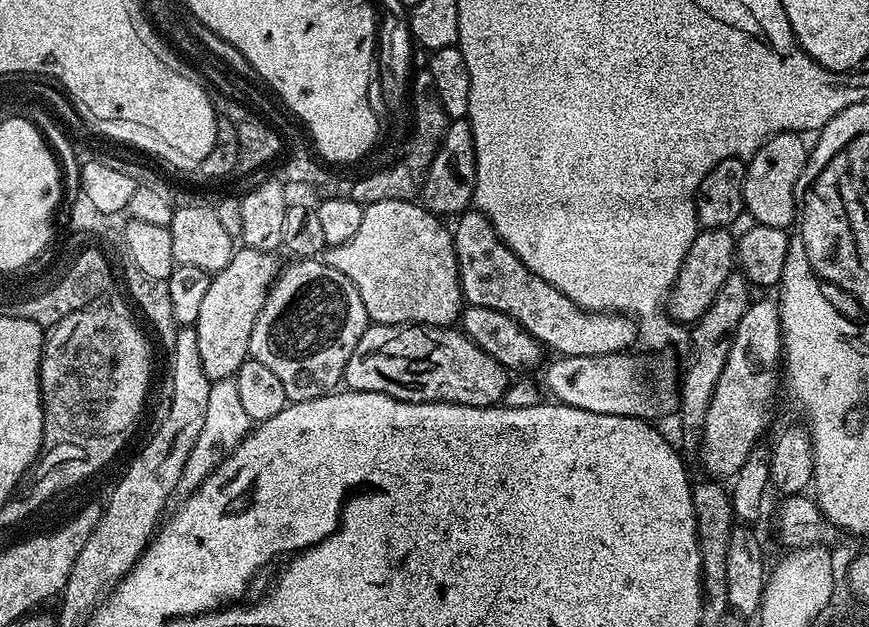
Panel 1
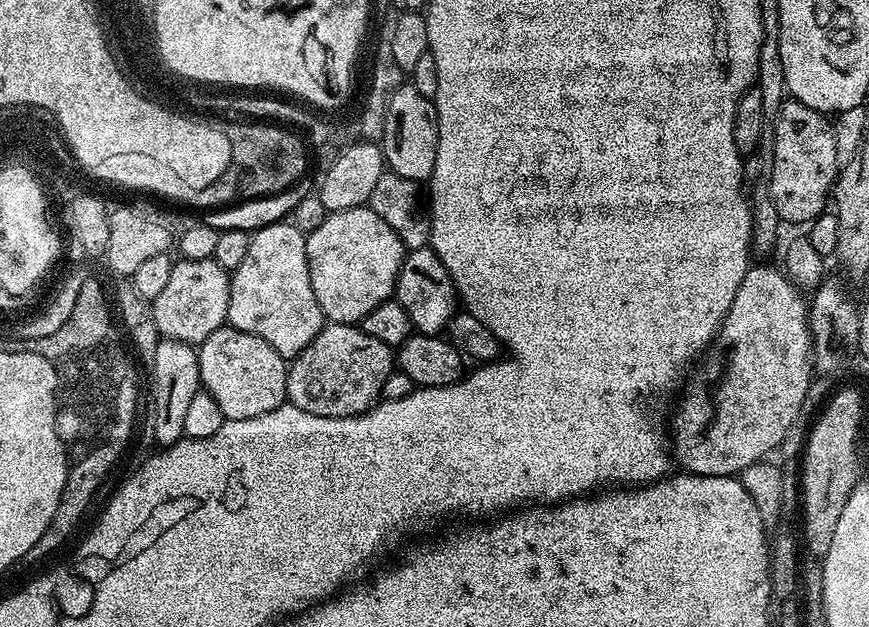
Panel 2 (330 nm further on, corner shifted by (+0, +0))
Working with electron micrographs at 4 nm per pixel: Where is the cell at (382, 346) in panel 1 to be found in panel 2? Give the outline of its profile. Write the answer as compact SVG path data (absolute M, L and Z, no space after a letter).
M325 323L314 342L291 361L287 399L319 416L360 416L381 399L380 391L394 372L394 352L354 324Z

